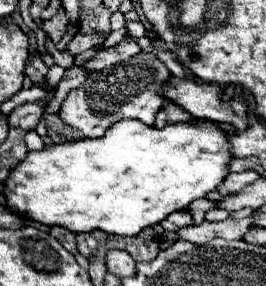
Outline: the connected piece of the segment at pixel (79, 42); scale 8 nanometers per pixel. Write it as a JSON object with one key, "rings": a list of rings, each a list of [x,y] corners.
{"rings":[[[76,33],[74,37],[72,37],[72,41],[68,43],[68,51],[72,53],[72,55],[78,55],[78,53],[82,53],[82,51],[88,51],[92,45],[98,45],[98,43],[102,43],[104,39],[102,37],[86,37],[86,35],[80,35],[80,33]]]}

